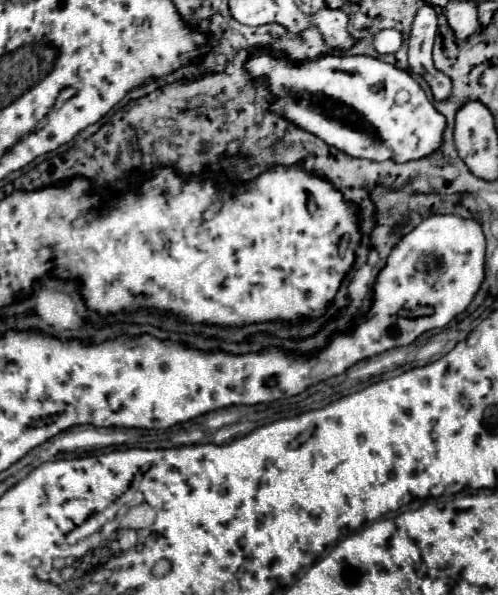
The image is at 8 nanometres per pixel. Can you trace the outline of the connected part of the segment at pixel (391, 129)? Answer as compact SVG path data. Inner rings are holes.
M269 48L263 52L253 52L245 64L251 78L267 76L269 90L275 96L273 110L299 128L319 136L329 146L335 146L341 152L347 152L355 158L365 158L373 162L393 160L393 162L411 162L431 156L441 148L443 132L447 126L445 116L429 102L423 88L405 72L387 62L381 62L371 56L321 56L315 62L291 62L285 58L275 58Z

